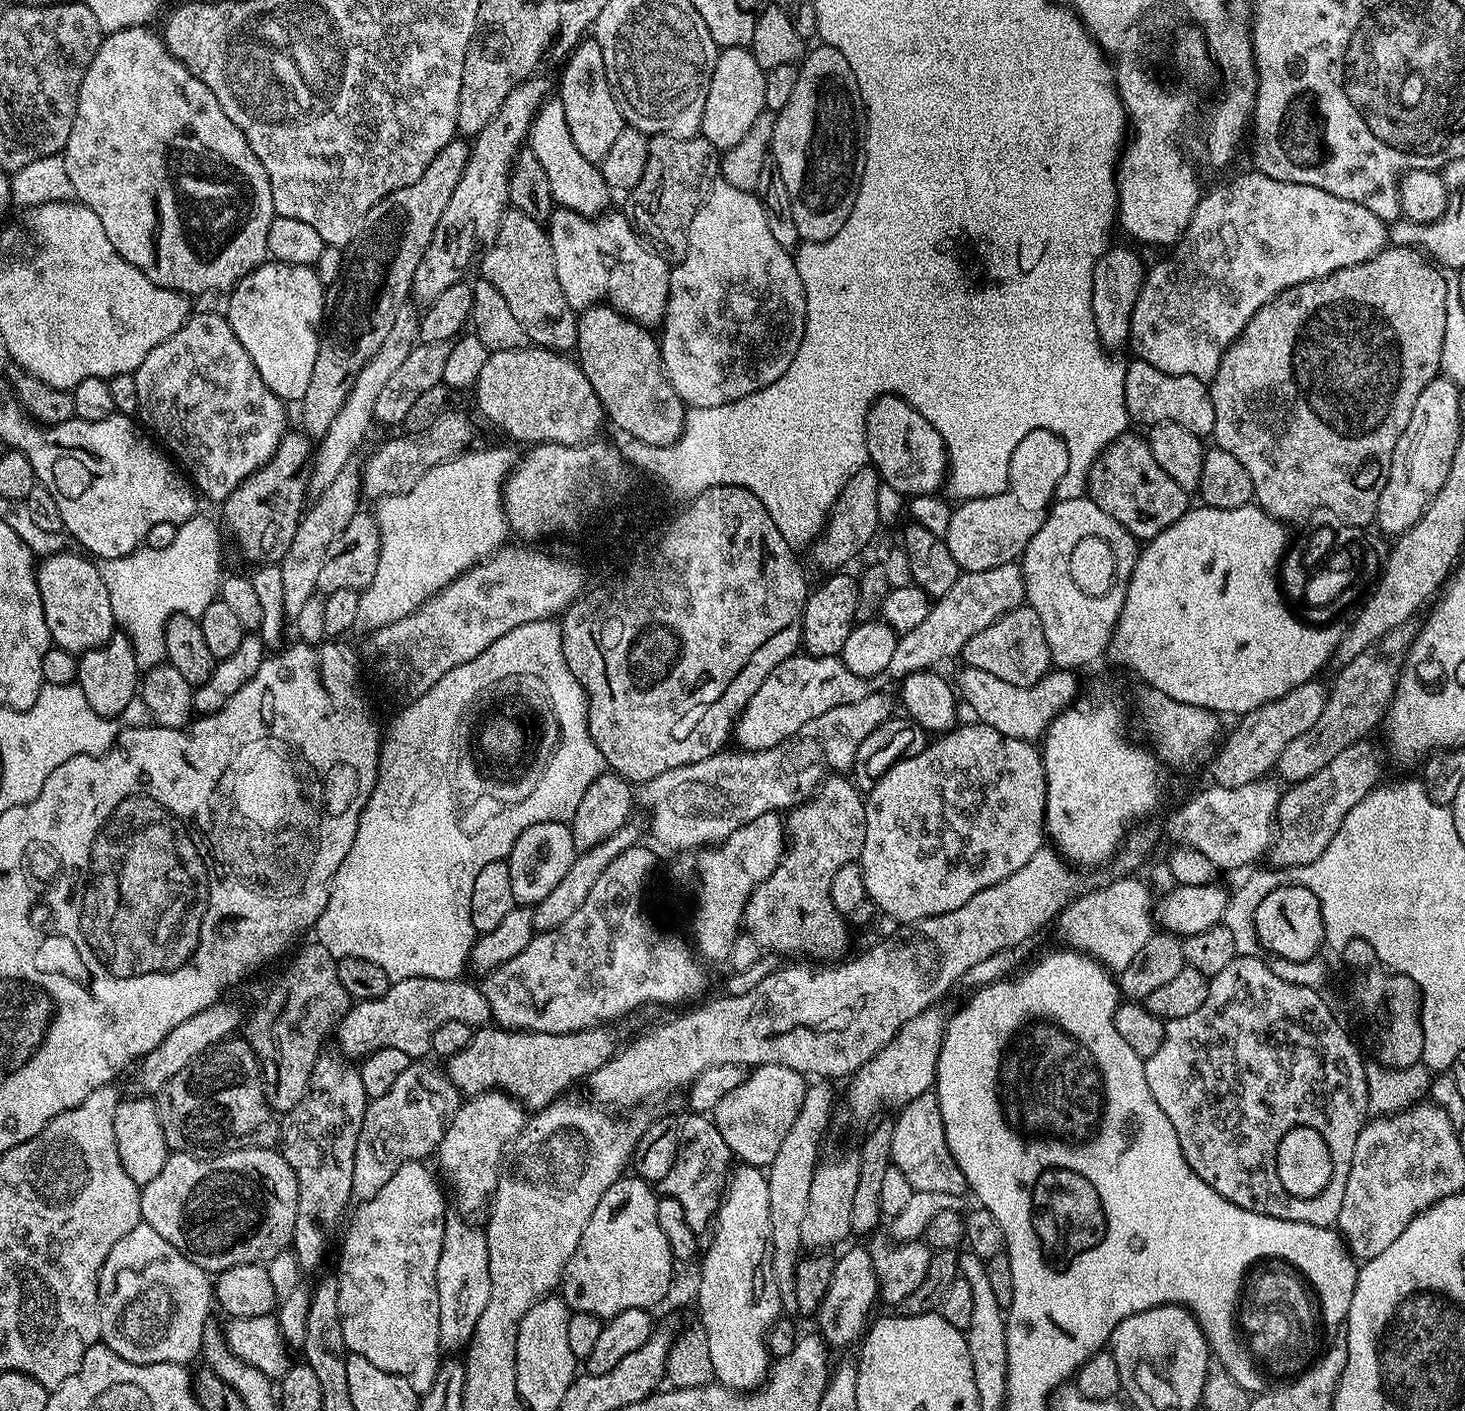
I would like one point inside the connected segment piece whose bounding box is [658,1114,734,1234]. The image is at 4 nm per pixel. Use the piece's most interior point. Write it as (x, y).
(703, 1163)

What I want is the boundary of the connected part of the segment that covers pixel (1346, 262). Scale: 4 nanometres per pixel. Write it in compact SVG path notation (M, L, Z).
M1255 170L1244 172L1241 176L1233 178L1229 184L1216 188L1213 192L1205 191L1201 195L1194 214L1188 220L1186 230L1179 240L1171 245L1169 254L1165 260L1160 260L1156 265L1147 269L1144 277L1144 285L1136 299L1136 305L1130 318L1130 330L1128 331L1128 344L1132 348L1132 356L1142 362L1150 362L1150 366L1158 366L1166 374L1182 374L1193 376L1199 380L1208 382L1218 370L1222 362L1222 354L1237 340L1250 318L1262 306L1266 306L1280 292L1288 288L1298 286L1302 282L1310 282L1330 274L1334 270L1342 270L1346 266L1354 266L1358 262L1366 262L1372 256L1377 256L1389 243L1390 236L1386 231L1385 221L1380 220L1366 206L1358 206L1358 202L1350 202L1346 198L1338 198L1326 190L1318 190L1318 186L1306 186L1298 182L1278 182L1278 178L1270 178L1266 174Z

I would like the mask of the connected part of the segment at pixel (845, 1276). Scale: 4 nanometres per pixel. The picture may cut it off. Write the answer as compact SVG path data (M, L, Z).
M867 1247L852 1248L838 1256L834 1278L830 1278L830 1290L826 1290L826 1298L820 1303L818 1313L819 1319L824 1319L824 1328L828 1331L826 1340L833 1349L844 1348L852 1343L855 1345L861 1339L866 1328L864 1322L872 1308L872 1299L875 1301L877 1296L876 1271L871 1251Z

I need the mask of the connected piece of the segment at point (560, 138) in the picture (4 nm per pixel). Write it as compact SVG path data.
M549 98L540 105L532 120L526 144L534 158L542 162L542 170L546 170L546 179L550 181L550 194L559 207L593 218L609 211L609 186L602 178L599 167L593 161L582 158L578 146L574 146L574 138L570 138L570 126L566 126L566 114L559 98Z

